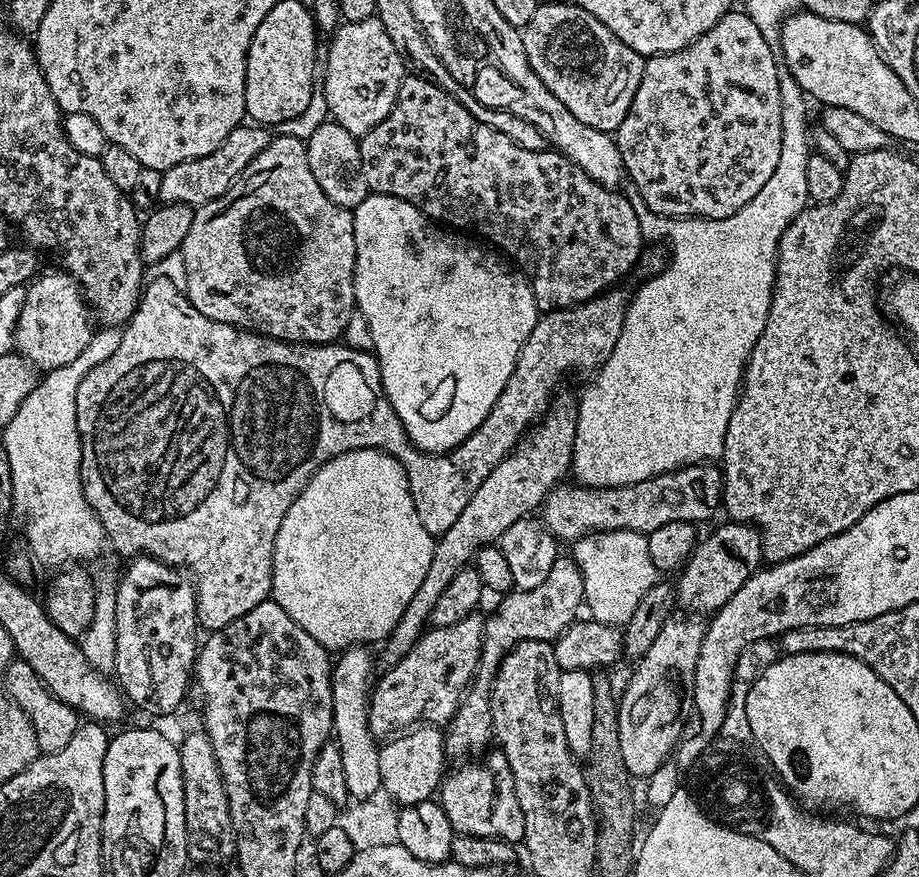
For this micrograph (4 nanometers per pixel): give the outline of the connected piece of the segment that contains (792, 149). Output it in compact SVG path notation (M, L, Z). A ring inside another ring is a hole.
M787 70L780 73L780 101L782 102L782 150L778 154L778 166L774 166L774 174L770 174L770 182L766 182L766 186L762 186L762 190L758 190L758 194L754 194L754 198L750 198L750 202L746 202L746 206L742 206L742 210L738 210L721 220L663 216L654 210L650 210L650 206L646 206L646 202L638 194L638 186L631 183L627 185L626 195L630 206L634 206L634 214L638 214L638 226L642 230L645 241L664 242L660 240L668 240L669 245L667 244L667 247L670 249L670 259L657 276L647 277L643 281L645 284L637 290L636 296L634 292L634 295L629 299L628 313L624 319L622 334L618 334L618 346L614 346L614 350L608 355L606 362L600 365L598 371L591 377L591 380L593 379L592 385L584 393L582 391L579 393L580 409L578 410L578 426L576 427L576 445L574 446L570 469L571 475L579 483L590 488L617 488L623 484L642 482L651 476L672 472L675 468L684 468L688 464L712 462L723 457L726 425L728 425L728 419L740 395L744 367L748 364L750 354L754 350L770 314L770 302L776 281L776 251L780 245L780 239L786 230L786 226L790 226L790 222L794 222L797 214L804 211L810 204L806 190L806 162L810 162L814 148L810 143L810 129L808 130L809 101L806 99L804 91L798 86L798 82L794 82L794 78Z

